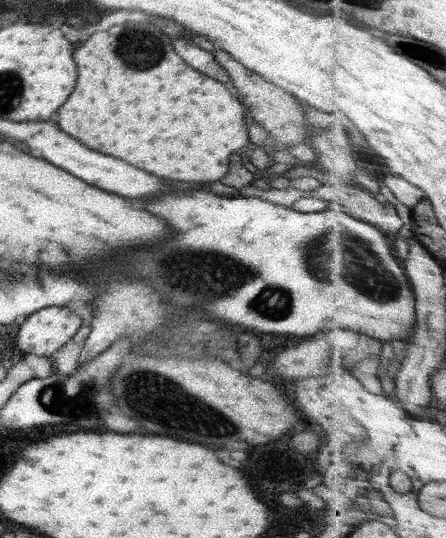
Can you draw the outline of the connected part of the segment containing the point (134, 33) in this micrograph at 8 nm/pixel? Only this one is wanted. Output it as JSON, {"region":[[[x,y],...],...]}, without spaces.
{"region":[[[142,21],[137,22],[125,22],[121,26],[113,26],[109,30],[103,30],[103,32],[95,32],[89,36],[87,42],[83,42],[79,48],[75,48],[73,52],[73,60],[77,62],[77,74],[79,74],[79,80],[77,80],[77,90],[73,90],[73,94],[69,96],[69,100],[59,108],[59,128],[63,132],[67,132],[69,136],[77,138],[81,144],[93,148],[93,150],[99,150],[103,154],[111,154],[115,158],[121,158],[133,166],[139,166],[141,170],[147,170],[155,176],[161,176],[161,178],[171,178],[171,180],[181,180],[181,182],[217,182],[221,180],[225,174],[227,174],[227,168],[229,168],[229,156],[243,148],[247,142],[249,142],[249,134],[247,134],[247,128],[245,128],[245,110],[241,106],[241,102],[237,98],[233,98],[227,88],[193,70],[191,66],[187,66],[171,48],[171,38],[165,36],[157,26],[151,24],[141,24]]]}

